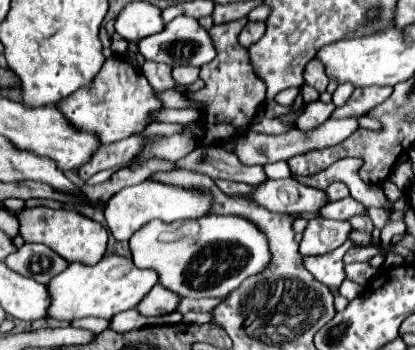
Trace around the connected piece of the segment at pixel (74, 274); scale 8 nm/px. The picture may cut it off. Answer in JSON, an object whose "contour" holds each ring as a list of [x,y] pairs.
{"contour":[[[110,254],[110,256],[104,256],[94,266],[74,262],[48,284],[50,298],[52,298],[50,318],[62,320],[62,322],[72,322],[74,318],[84,318],[84,316],[112,318],[124,310],[136,308],[140,300],[156,284],[158,284],[158,272],[138,268],[132,262],[132,258]]]}

